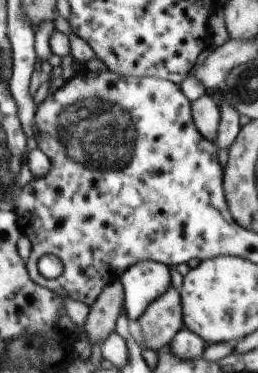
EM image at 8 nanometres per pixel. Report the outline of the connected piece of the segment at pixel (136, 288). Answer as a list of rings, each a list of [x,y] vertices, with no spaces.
[[[144,260],[134,264],[120,277],[125,310],[130,320],[138,320],[146,308],[170,288],[170,270],[165,264]]]

